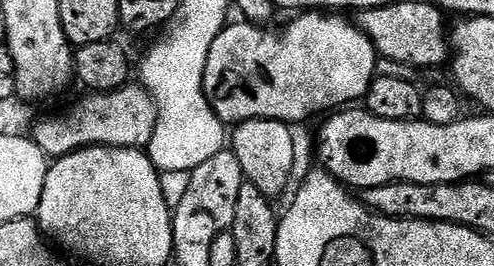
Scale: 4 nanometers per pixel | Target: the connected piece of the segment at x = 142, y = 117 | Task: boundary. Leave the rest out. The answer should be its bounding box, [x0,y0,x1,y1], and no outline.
[31,83,156,159]

